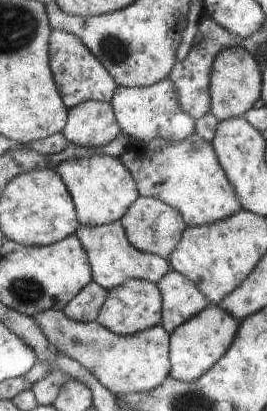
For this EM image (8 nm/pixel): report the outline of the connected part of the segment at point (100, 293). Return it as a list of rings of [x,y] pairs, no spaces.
[[[97,282],[90,283],[70,304],[64,309],[64,314],[78,322],[97,322],[104,307],[109,291],[103,289]]]

